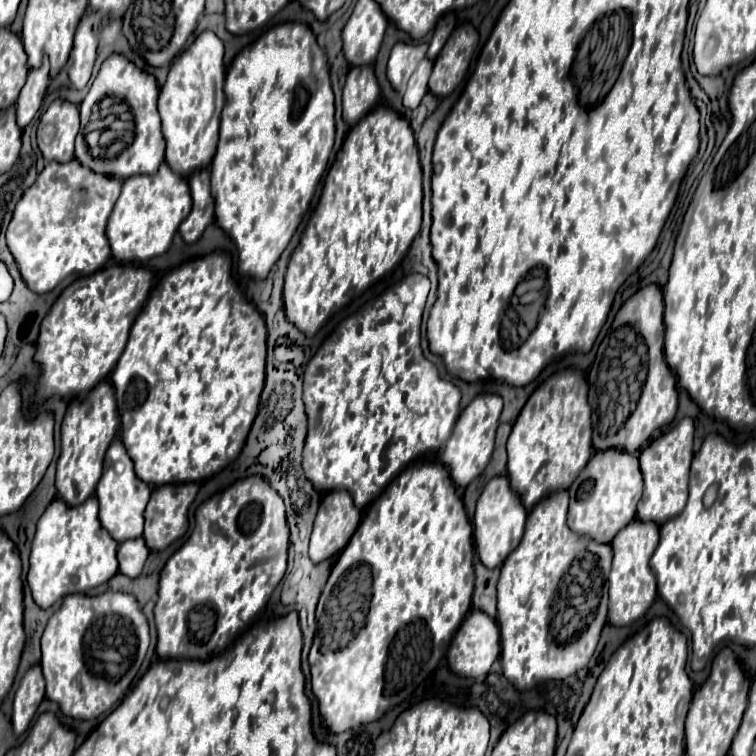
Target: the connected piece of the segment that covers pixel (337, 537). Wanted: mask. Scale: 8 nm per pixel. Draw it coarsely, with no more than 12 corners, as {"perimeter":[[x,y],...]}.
{"perimeter":[[327,492],[311,542],[313,562],[339,554],[361,522],[349,492]]}

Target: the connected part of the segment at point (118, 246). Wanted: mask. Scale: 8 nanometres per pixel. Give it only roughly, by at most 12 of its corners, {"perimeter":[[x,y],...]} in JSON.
{"perimeter":[[167,162],[123,180],[107,222],[113,258],[163,254],[191,210]]}

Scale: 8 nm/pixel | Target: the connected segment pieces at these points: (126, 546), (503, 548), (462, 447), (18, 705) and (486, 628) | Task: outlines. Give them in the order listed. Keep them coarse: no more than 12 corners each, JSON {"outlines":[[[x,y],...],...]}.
{"outlines":[[[143,538],[121,542],[119,572],[137,578],[149,548]],[[507,476],[491,478],[473,516],[477,556],[501,566],[527,510]],[[477,394],[441,460],[467,486],[487,466],[503,400]],[[39,664],[21,678],[11,724],[21,736],[45,696]],[[473,608],[447,660],[461,676],[483,676],[499,652],[495,618]]]}

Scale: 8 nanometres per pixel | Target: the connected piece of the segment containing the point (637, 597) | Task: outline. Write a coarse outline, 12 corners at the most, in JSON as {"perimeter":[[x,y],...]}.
{"perimeter":[[631,520],[615,540],[609,622],[647,612],[657,584],[655,522]]}

